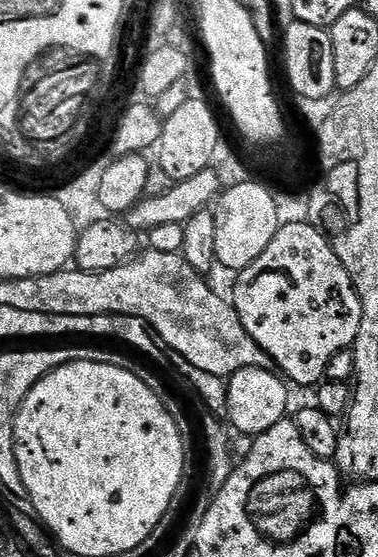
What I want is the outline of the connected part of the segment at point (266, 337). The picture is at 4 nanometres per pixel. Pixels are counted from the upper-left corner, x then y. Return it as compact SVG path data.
M305 221L301 224L285 224L280 226L279 231L273 236L273 240L269 240L269 248L265 248L265 252L261 252L261 256L257 256L257 260L253 260L253 264L249 264L243 270L238 271L236 278L239 279L235 282L233 305L237 316L241 316L241 324L245 324L245 332L249 332L249 336L253 336L253 340L257 340L259 347L275 361L276 367L292 383L295 381L299 386L315 388L327 378L329 360L333 360L333 356L337 356L337 352L350 350L354 344L357 328L361 328L361 304L357 300L357 292L353 288L353 280L349 280L349 272L345 272L341 260L337 260L337 252L333 252L331 243L327 241L326 234L323 233L318 225L311 225L310 221Z

